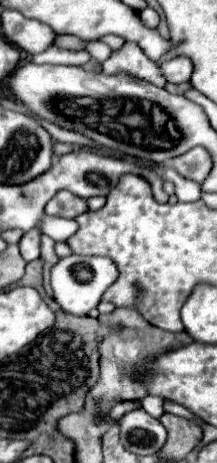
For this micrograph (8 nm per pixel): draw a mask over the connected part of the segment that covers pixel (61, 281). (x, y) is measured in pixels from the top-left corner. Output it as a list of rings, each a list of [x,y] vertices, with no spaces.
[[[74,254],[74,256],[62,258],[52,268],[52,278],[50,278],[52,290],[54,290],[54,300],[68,314],[88,316],[88,312],[100,304],[102,294],[116,280],[116,276],[118,276],[116,264],[104,256],[76,256]]]

